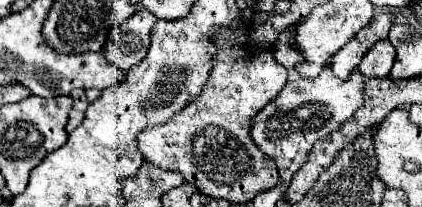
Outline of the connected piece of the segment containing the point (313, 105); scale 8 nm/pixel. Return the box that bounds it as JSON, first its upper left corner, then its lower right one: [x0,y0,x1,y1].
[250,25,366,181]

